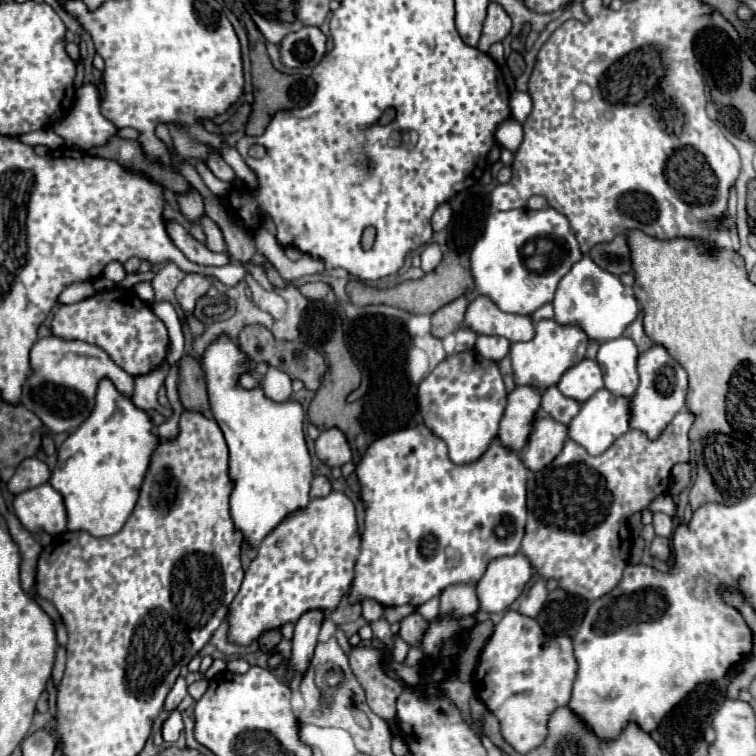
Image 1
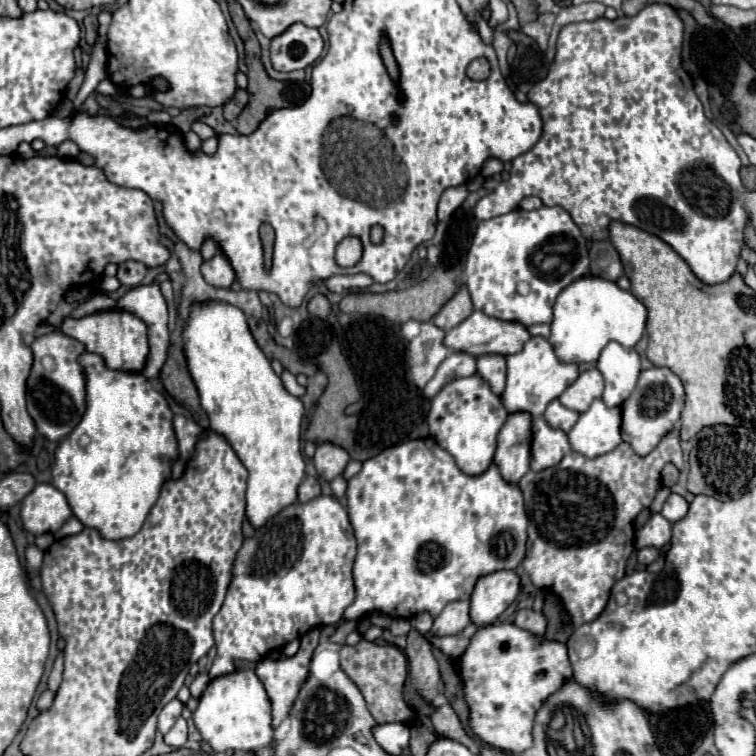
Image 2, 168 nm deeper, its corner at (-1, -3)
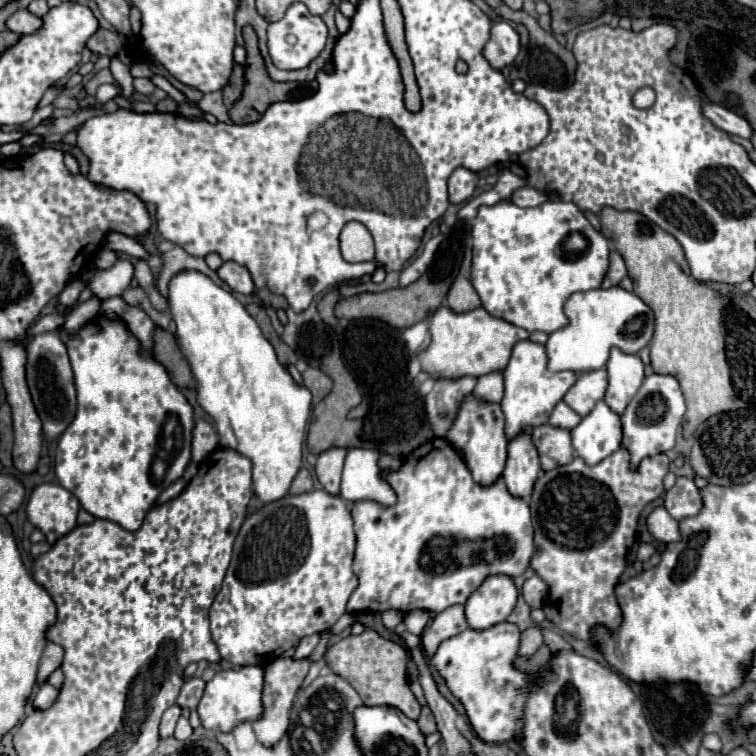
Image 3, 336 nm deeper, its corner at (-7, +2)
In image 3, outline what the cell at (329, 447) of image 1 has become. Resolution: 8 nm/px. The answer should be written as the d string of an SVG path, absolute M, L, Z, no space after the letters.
M332 447L318 455L316 477L330 495L340 495L340 475L344 467L344 457L346 449L340 447Z

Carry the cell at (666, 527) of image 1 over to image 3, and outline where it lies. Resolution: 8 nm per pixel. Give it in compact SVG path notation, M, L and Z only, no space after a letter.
M656 507L648 519L646 519L648 531L656 541L662 543L674 543L680 541L680 529L678 529L678 521L670 517L670 513L664 507Z

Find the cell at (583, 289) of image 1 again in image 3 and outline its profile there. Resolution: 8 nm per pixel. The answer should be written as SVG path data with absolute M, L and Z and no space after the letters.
M622 287L610 289L592 289L586 293L574 293L564 305L568 325L560 331L554 331L546 341L548 369L556 371L596 371L602 369L610 357L610 349L620 349L624 353L638 353L652 339L654 315L652 309L634 293L624 291Z

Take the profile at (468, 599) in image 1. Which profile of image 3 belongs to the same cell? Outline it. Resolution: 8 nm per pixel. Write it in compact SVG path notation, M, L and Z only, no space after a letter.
M462 605L460 607L450 607L448 611L442 611L438 617L438 627L440 627L440 635L446 635L446 639L462 633L464 629L468 629L468 623L464 619L464 611Z

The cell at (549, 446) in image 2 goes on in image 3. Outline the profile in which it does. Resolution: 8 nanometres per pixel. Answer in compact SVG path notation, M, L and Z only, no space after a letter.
M552 425L534 427L532 443L540 453L540 463L544 471L556 469L560 465L568 465L574 459L574 447L568 429L560 429Z

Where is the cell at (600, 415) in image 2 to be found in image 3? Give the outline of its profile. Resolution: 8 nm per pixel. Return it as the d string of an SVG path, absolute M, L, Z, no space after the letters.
M598 401L596 407L572 429L572 445L576 455L588 465L596 465L614 451L620 449L622 425L620 417L610 411L604 401Z

